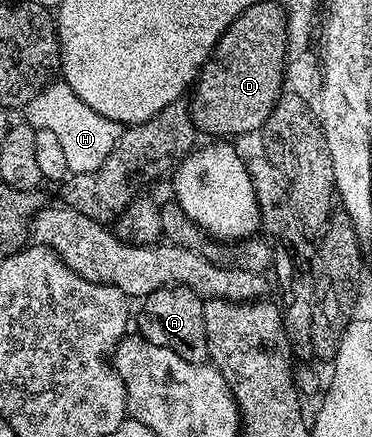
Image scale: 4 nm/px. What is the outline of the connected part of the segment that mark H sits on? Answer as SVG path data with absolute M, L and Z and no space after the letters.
M64 82L46 84L45 89L24 109L23 115L32 128L51 130L56 135L64 157L67 158L69 172L73 174L94 172L96 168L103 166L123 131L122 125L91 110L91 106L80 100L71 90L71 86Z

